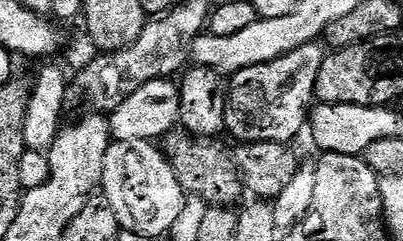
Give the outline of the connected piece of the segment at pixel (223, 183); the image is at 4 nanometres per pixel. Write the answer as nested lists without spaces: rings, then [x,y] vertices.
[[[173,130],[163,137],[162,151],[185,193],[202,198],[213,208],[232,208],[241,203],[240,195],[245,195],[246,189],[240,180],[235,155],[231,151],[227,152],[220,142],[216,138]]]

